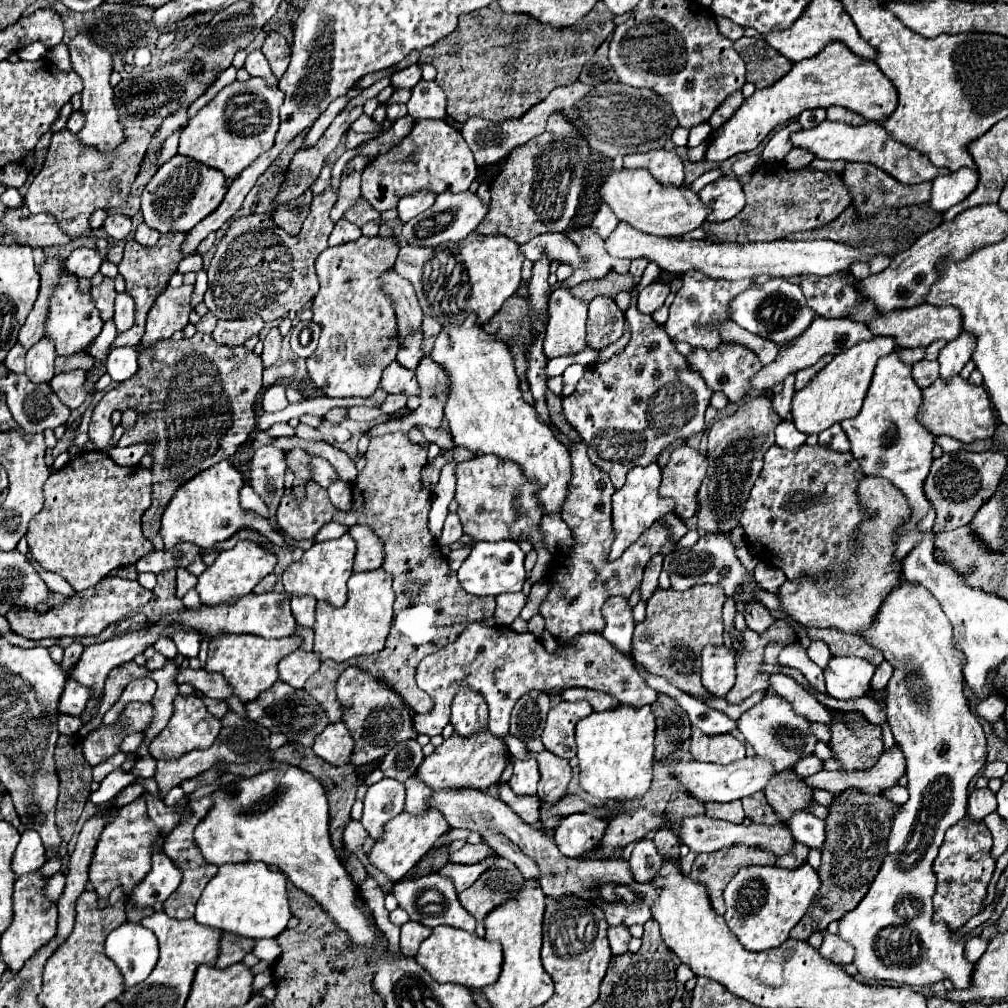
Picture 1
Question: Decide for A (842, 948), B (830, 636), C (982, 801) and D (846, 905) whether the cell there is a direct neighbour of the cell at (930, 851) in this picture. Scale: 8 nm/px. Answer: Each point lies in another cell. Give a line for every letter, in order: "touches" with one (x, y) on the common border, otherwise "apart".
A: touches (848, 943)
B: touches (872, 645)
C: touches (967, 804)
D: touches (879, 867)

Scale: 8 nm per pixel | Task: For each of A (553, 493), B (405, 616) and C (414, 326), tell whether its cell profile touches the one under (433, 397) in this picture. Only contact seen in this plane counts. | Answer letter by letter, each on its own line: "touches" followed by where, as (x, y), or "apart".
A: touches (448, 381)
B: touches (388, 433)
C: touches (420, 362)

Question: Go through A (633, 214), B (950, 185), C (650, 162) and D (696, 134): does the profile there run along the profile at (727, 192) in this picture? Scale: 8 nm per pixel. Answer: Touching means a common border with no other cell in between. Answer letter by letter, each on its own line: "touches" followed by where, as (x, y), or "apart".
A: touches (705, 204)
B: apart
C: apart
D: apart

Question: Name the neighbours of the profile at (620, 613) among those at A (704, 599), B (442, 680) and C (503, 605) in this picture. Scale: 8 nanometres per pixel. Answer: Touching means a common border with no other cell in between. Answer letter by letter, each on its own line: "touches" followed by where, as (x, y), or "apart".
A: touches (631, 641)
B: touches (614, 646)
C: apart

